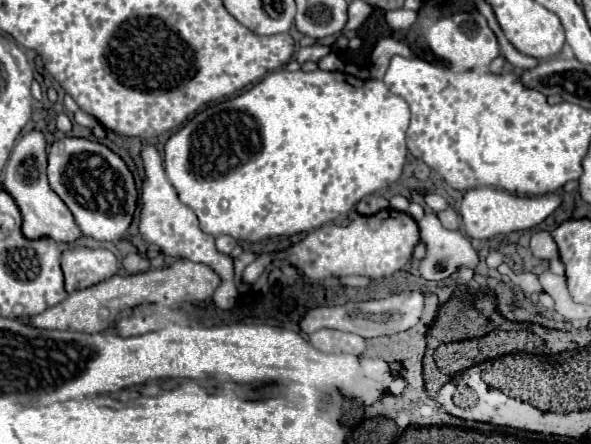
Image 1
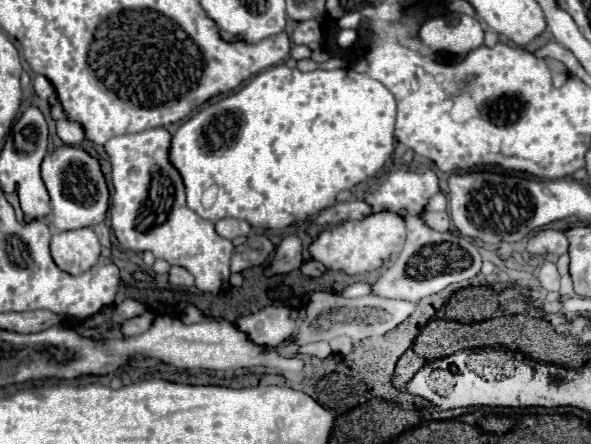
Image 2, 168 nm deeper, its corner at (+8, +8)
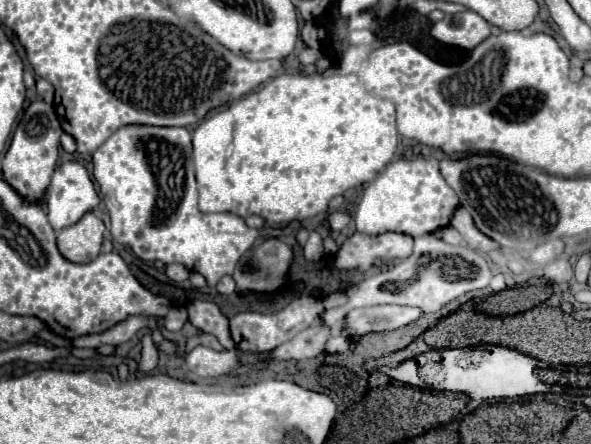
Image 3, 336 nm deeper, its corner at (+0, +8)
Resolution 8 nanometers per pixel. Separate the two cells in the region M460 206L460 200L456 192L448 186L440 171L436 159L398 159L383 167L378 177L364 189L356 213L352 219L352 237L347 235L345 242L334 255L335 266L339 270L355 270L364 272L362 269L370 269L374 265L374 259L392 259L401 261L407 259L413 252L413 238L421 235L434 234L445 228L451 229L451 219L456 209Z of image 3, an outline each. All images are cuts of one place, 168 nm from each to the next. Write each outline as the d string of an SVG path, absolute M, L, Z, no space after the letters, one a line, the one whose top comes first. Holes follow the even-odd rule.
M398 159L383 167L364 189L352 219L352 225L356 223L353 231L370 236L403 233L412 238L434 234L442 228L451 229L451 219L459 206L460 200L438 171L436 159Z
M352 231L334 255L335 266L339 270L370 269L374 259L407 259L413 252L413 238L403 233L381 233L381 235L363 235Z

